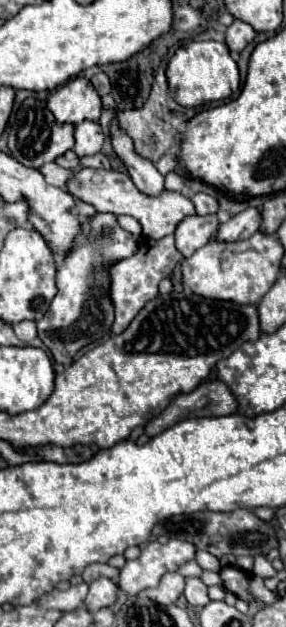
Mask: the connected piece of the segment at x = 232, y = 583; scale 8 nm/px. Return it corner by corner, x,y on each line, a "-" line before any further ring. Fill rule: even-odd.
225,566
225,568
221,568
219,574
223,578
223,586
229,592
233,592
235,596
239,596
245,602
253,600
251,594
249,594
249,590
247,590
247,574
243,570
239,570
235,566

